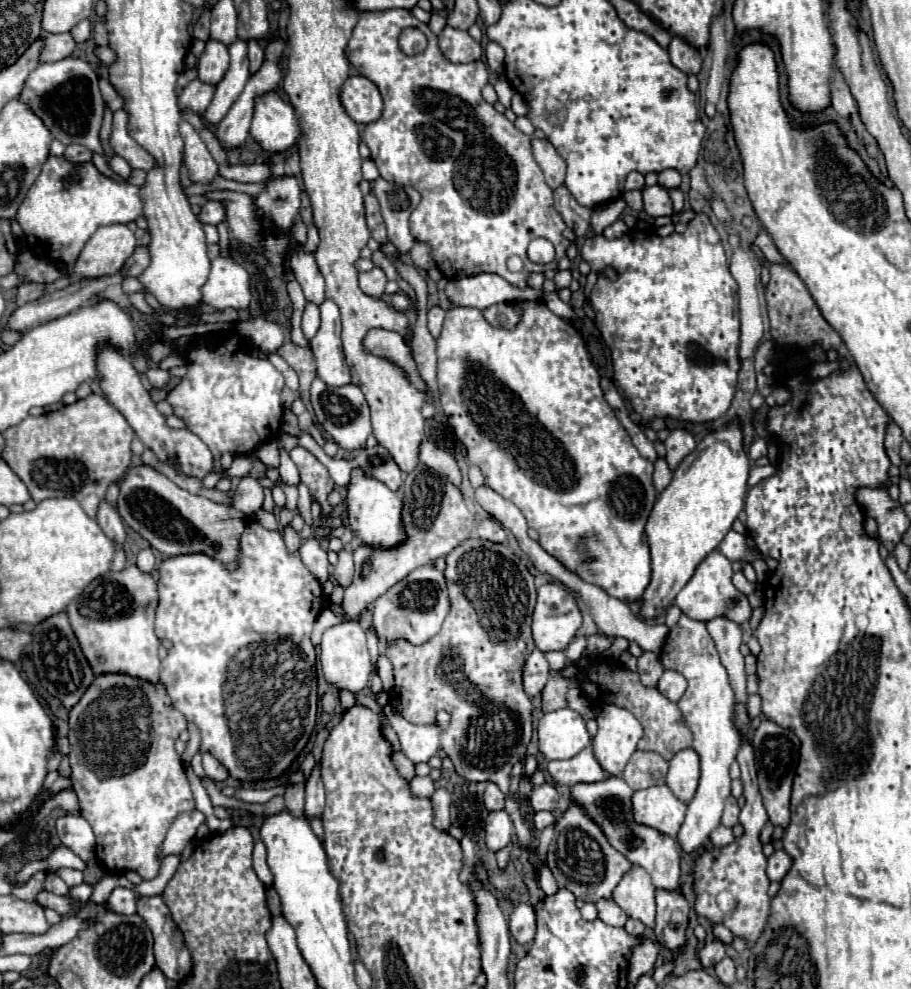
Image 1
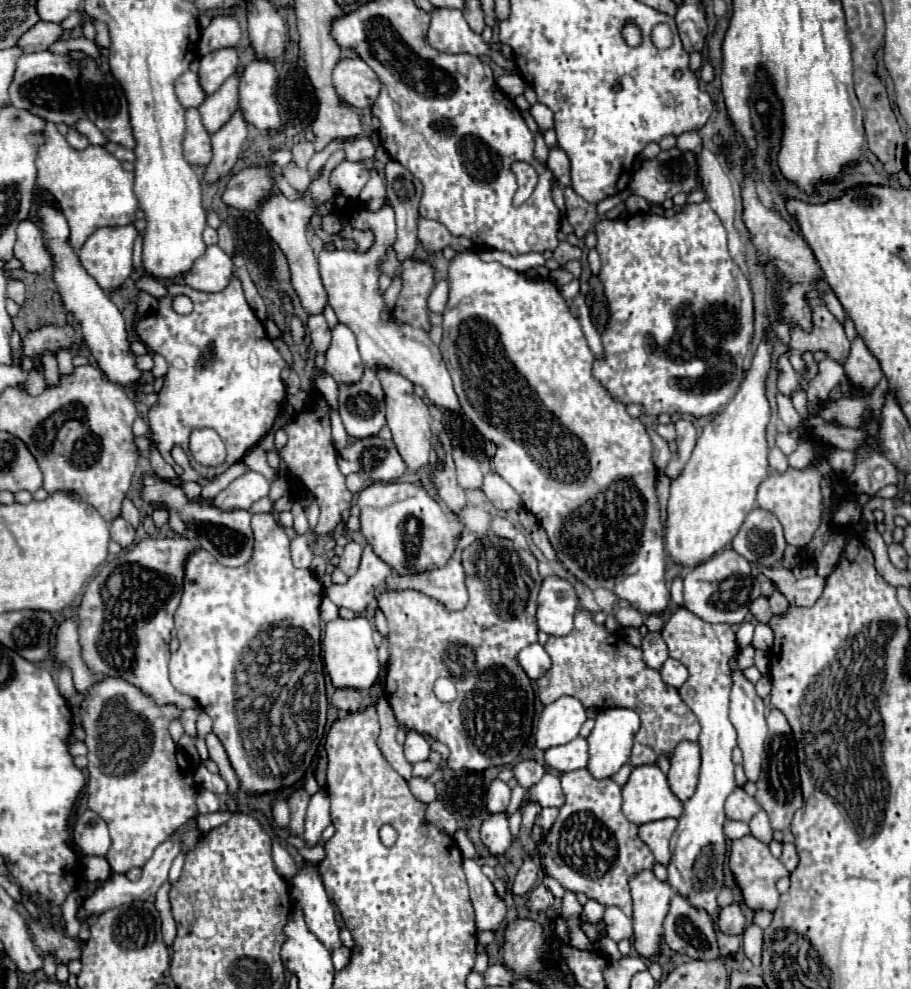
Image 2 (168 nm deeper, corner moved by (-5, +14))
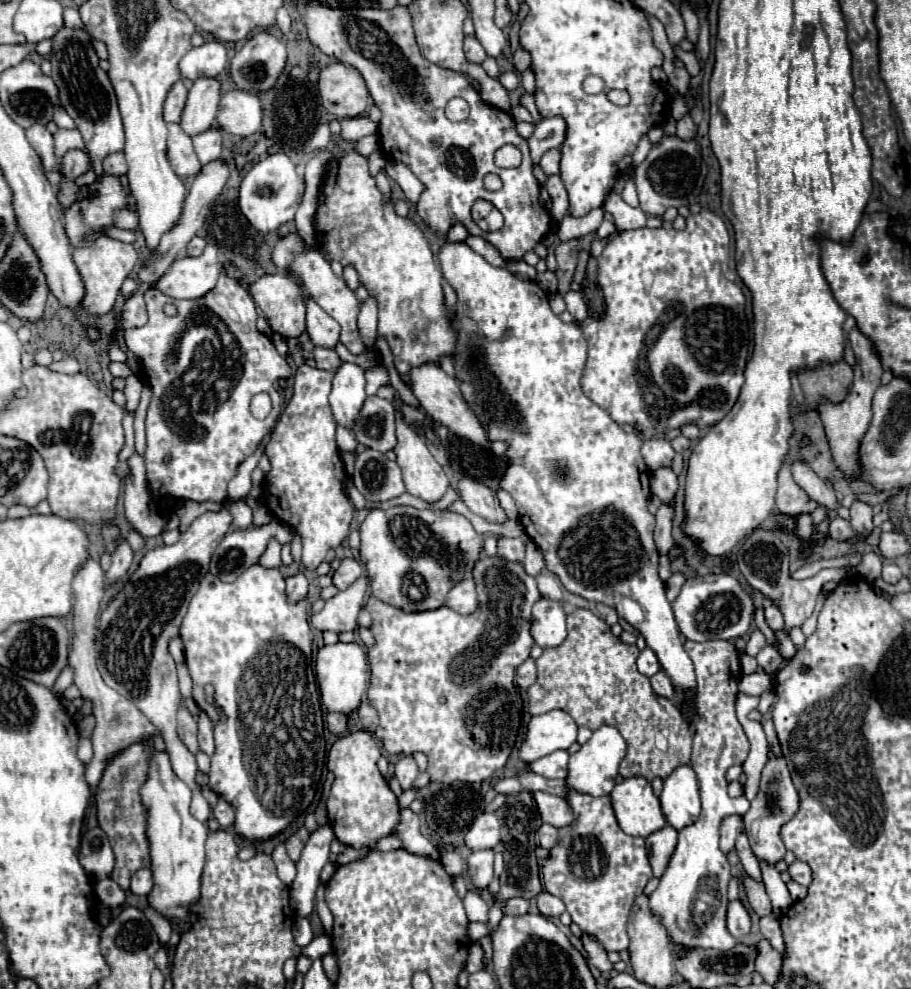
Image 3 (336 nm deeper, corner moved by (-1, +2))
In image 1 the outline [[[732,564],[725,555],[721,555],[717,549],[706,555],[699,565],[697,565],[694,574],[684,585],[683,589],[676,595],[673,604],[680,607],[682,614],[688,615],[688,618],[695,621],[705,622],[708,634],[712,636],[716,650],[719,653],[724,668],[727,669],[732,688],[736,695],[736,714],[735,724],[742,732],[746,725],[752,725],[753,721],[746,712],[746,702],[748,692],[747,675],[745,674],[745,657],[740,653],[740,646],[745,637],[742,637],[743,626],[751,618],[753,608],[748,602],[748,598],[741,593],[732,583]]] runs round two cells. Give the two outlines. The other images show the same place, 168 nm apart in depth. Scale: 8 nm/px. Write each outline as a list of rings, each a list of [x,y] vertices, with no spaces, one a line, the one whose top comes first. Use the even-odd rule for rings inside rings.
[[[719,549],[708,553],[706,558],[697,565],[688,583],[676,595],[673,604],[680,607],[682,614],[688,615],[688,618],[695,621],[707,622],[720,615],[725,615],[733,622],[746,625],[748,619],[751,618],[753,608],[751,608],[747,596],[733,585],[732,569],[731,561],[725,555],[721,555]]]
[[[725,615],[705,622],[708,634],[712,636],[716,650],[719,653],[724,668],[727,669],[732,688],[736,695],[735,724],[742,732],[746,725],[752,725],[753,721],[746,712],[748,692],[747,675],[745,674],[745,657],[740,653],[740,646],[745,637],[742,637],[743,625],[731,621]]]

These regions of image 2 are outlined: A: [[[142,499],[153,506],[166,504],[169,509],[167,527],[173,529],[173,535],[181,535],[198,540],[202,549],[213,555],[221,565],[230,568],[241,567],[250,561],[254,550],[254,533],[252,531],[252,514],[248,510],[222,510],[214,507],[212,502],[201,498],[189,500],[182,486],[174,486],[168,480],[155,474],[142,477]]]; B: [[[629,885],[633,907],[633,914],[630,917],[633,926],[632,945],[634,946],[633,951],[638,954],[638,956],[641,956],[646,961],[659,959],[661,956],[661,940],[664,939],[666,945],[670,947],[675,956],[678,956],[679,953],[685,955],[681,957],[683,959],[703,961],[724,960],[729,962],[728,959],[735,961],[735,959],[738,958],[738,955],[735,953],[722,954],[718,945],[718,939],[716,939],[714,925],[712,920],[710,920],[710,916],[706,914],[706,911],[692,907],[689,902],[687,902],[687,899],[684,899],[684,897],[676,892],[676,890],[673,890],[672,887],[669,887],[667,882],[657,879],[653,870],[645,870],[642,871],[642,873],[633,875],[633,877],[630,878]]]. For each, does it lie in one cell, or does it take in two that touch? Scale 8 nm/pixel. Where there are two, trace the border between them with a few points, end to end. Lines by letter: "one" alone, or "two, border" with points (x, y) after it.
A: one
B: two, border (676, 892), (669, 901), (669, 907), (663, 919), (663, 938)

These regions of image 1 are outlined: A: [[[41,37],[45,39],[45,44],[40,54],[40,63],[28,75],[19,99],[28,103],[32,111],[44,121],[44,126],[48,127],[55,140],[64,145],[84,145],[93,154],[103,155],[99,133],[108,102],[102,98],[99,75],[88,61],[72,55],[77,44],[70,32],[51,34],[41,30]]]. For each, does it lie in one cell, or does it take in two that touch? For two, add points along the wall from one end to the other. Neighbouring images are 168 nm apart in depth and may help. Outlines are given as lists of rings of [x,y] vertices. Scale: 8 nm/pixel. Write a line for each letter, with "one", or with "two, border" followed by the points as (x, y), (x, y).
A: two, border (73, 56), (66, 56), (55, 61), (40, 62)

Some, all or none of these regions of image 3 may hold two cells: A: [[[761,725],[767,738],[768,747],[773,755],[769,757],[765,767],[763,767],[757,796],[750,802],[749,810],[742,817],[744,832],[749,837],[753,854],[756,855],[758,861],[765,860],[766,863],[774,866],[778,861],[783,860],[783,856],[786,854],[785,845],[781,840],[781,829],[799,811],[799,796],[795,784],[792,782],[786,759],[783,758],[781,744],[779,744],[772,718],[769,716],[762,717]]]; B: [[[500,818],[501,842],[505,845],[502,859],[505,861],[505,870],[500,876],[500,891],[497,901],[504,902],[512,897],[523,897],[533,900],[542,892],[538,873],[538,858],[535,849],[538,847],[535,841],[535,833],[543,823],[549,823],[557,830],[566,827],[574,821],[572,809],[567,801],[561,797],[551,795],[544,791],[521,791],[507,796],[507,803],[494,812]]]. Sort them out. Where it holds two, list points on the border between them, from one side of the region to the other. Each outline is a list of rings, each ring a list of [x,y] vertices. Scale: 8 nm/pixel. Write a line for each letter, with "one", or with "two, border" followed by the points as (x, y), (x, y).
A: one
B: two, border (532, 792), (538, 815), (544, 822)

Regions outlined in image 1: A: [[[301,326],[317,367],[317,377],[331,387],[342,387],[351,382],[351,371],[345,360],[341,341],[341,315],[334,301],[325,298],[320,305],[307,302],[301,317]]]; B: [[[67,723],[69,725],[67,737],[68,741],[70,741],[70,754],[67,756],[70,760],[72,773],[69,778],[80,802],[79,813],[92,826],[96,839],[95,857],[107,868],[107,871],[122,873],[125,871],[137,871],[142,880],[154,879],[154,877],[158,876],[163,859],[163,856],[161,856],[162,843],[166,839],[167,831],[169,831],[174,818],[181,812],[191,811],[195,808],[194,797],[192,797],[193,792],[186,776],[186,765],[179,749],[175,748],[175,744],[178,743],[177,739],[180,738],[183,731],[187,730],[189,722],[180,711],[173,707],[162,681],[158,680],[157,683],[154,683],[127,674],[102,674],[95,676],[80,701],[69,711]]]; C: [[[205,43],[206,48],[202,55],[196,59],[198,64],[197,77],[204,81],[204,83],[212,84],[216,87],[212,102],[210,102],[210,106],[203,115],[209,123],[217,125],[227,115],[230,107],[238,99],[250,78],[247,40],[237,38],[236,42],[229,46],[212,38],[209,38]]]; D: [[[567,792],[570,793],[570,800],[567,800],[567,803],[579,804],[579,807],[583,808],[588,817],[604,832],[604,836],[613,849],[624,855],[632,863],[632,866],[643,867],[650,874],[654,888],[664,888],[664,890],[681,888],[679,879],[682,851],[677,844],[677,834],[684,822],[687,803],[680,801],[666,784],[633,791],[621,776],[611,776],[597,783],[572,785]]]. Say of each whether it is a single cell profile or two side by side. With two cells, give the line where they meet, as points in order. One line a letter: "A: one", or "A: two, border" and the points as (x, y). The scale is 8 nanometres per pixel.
A: two, border (319, 305), (319, 326), (309, 340)
B: one
C: two, border (228, 46), (228, 66), (215, 86)
D: two, border (635, 791), (631, 796), (633, 818), (637, 822), (652, 826), (660, 832), (676, 838)

